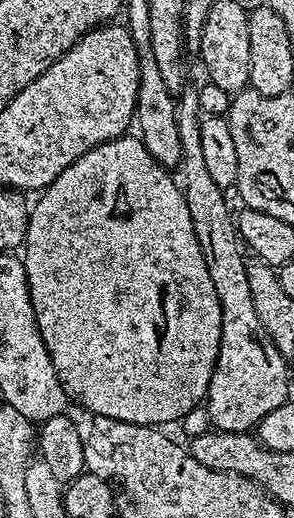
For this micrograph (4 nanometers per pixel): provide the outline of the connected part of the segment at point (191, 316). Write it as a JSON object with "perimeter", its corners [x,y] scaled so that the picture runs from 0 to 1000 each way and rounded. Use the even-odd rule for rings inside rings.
{"perimeter":[[[418,261],[391,272],[327,282],[255,307],[170,359],[139,367],[133,380],[143,382],[112,390],[102,407],[82,471],[82,510],[136,647],[177,693],[177,708],[238,772],[330,801],[374,803],[435,819],[565,824],[558,820],[575,813],[616,815],[619,805],[653,793],[653,786],[690,780],[748,670],[748,585],[735,577],[735,554],[721,554],[721,537],[707,533],[680,469],[667,469],[667,446],[653,446],[653,415],[639,415],[609,351],[578,344],[582,328],[548,319],[500,292],[480,268],[442,263]]]}

